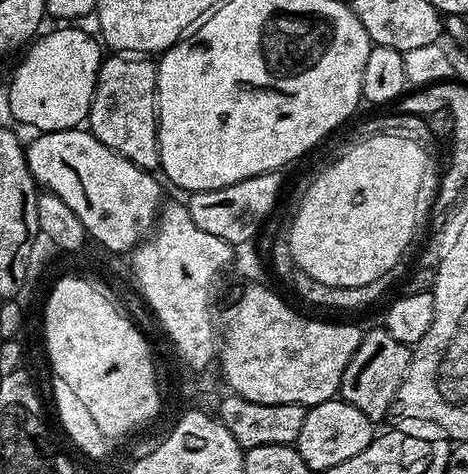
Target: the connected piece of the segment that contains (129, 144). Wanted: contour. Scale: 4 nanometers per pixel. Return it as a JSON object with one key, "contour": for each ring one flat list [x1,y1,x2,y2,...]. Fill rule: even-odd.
{"contour":[[148,56,108,57,101,61,96,77,96,91,86,119,87,129,118,156,126,156,126,160,138,168,155,171,160,165,160,127,156,109,157,63]]}

